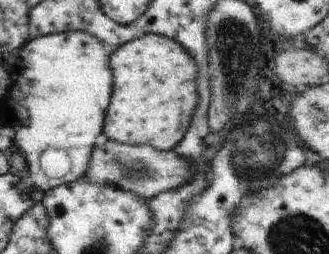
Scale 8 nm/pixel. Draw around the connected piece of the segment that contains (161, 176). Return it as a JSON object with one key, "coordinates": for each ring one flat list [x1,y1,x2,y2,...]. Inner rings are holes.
{"coordinates":[[108,139,104,145,96,145,92,151,90,167,82,179,90,183,112,183,142,199,152,200,164,191,178,189,190,177,192,171,188,169,188,163,172,150,162,152,150,145,122,145]]}

